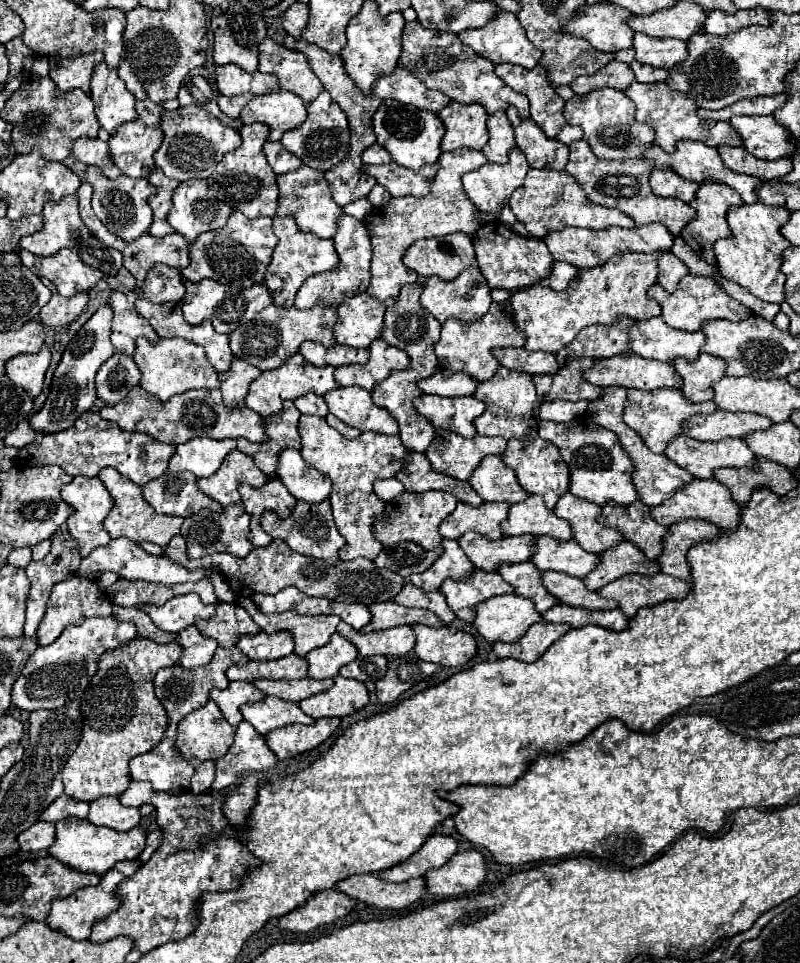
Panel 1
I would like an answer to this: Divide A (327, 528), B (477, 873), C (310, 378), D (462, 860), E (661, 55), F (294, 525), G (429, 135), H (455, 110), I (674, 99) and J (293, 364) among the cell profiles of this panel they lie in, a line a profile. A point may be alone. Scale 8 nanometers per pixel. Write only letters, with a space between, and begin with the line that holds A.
A F
B D
C J
E
G
H
I

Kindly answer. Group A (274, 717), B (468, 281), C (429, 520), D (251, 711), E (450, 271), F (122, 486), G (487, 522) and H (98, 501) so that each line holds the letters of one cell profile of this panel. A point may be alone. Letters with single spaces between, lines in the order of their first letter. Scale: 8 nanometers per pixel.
A D
B
C
E
F
G
H

